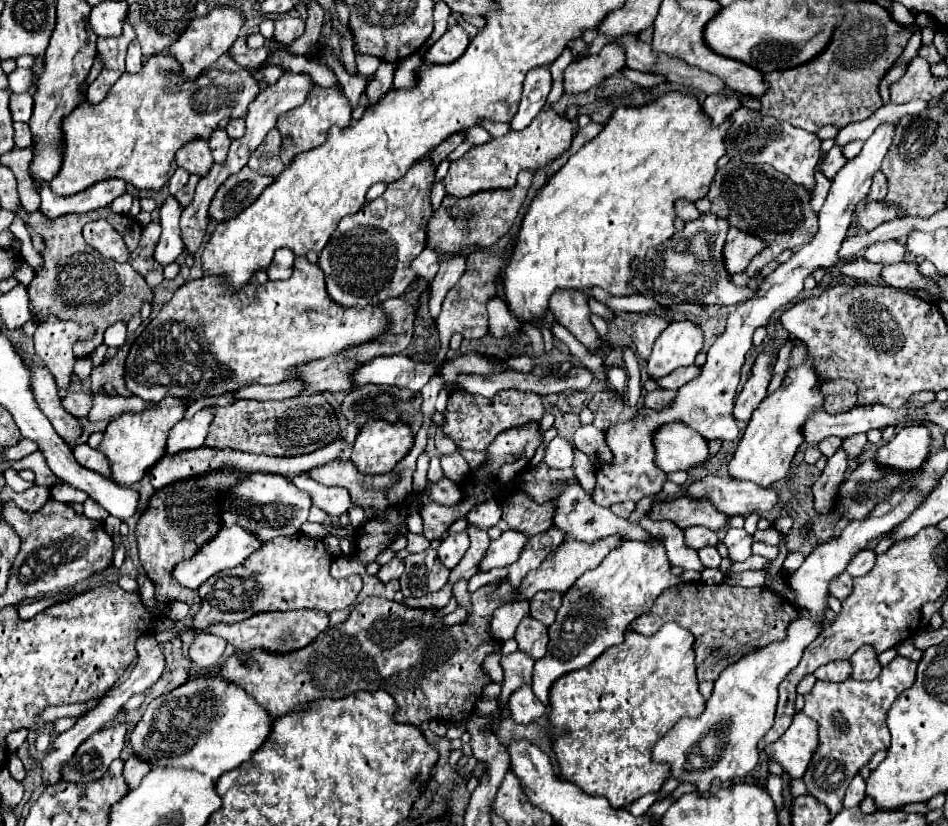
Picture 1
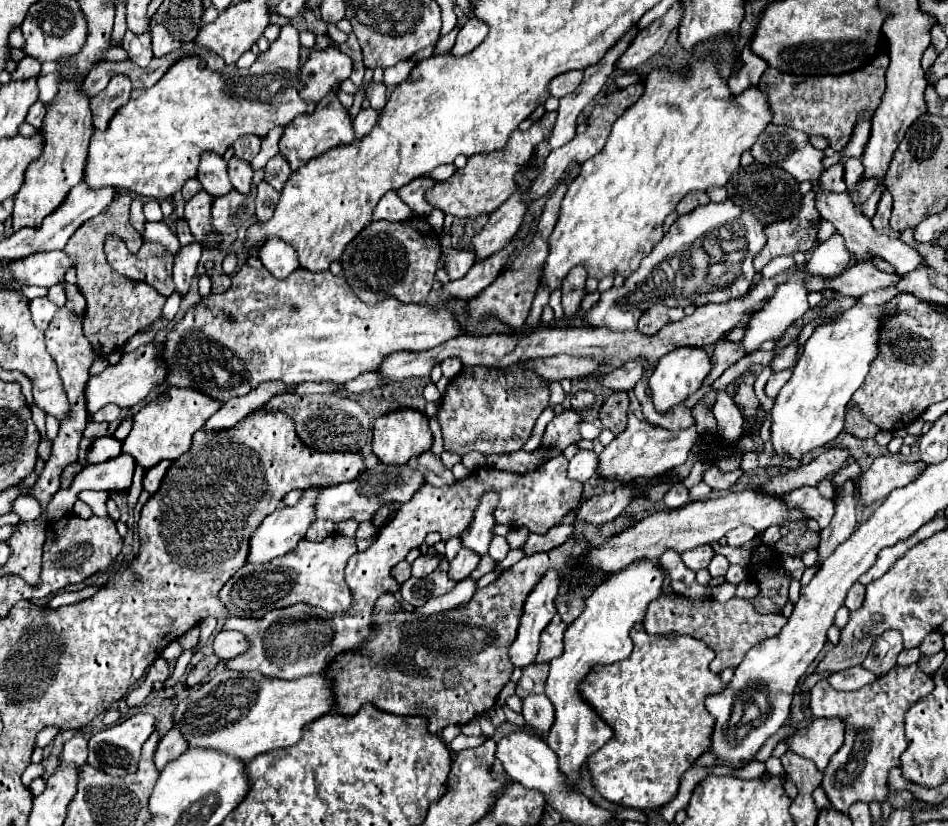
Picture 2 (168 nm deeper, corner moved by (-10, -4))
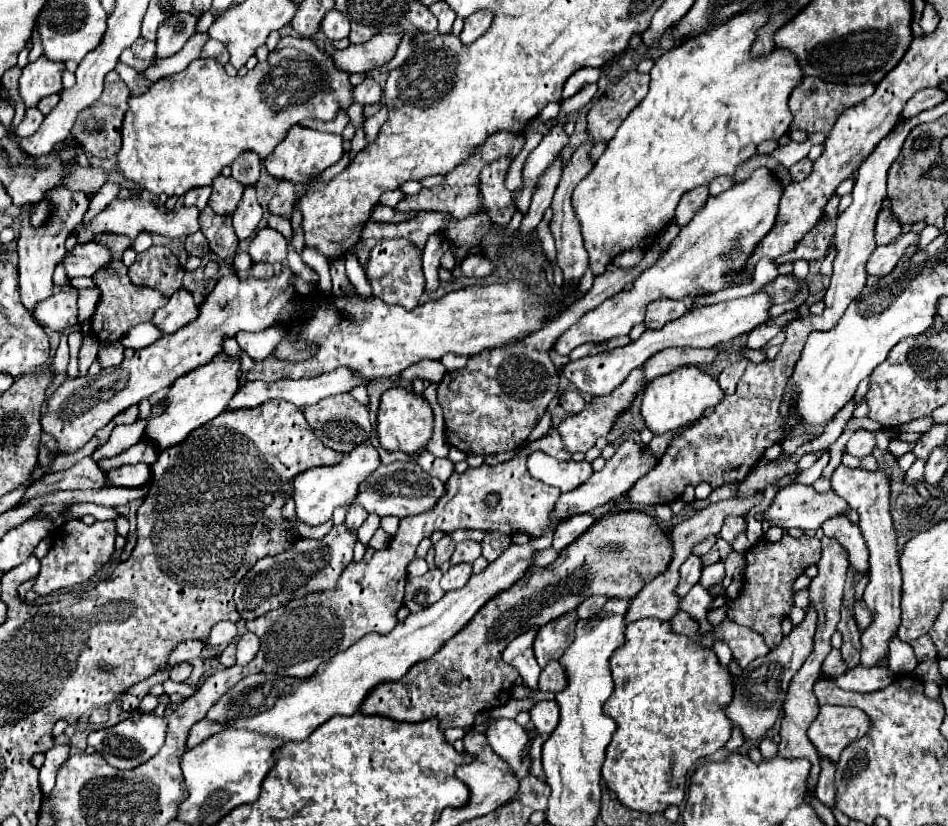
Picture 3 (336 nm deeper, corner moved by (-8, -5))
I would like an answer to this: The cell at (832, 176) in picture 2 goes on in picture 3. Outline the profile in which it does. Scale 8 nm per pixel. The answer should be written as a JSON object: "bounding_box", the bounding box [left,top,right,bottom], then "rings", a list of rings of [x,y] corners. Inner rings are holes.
{"bounding_box":[775,195,839,263],"rings":[[[833,195],[829,205],[825,207],[825,217],[813,227],[813,231],[809,231],[801,239],[801,245],[797,245],[797,249],[793,249],[793,253],[779,257],[775,263],[789,263],[789,261],[797,261],[797,259],[805,259],[805,261],[823,259],[829,251],[831,241],[833,241],[835,221],[837,221],[837,215],[839,215],[837,205],[839,205],[839,197]]]}

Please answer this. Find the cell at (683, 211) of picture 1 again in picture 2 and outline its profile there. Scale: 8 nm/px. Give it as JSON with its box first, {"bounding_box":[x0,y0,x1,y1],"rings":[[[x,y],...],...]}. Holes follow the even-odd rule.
{"bounding_box":[677,192,709,216],"rings":[[[689,192],[689,194],[677,204],[677,214],[679,214],[679,216],[689,214],[689,212],[693,212],[695,208],[705,206],[707,202],[709,202],[709,198],[707,198],[705,192]]]}

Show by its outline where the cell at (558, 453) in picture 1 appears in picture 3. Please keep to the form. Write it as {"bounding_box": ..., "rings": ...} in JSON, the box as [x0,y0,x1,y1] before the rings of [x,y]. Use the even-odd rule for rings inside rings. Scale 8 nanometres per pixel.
{"bounding_box":[529,451,593,493],"rings":[[[535,451],[529,455],[529,473],[535,479],[561,489],[561,493],[567,493],[583,485],[591,477],[593,469],[589,461],[557,461],[541,451]]]}

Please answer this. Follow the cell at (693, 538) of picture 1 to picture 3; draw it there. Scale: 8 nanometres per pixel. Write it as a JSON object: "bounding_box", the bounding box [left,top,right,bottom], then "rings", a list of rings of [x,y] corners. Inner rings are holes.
{"bounding_box":[675,555,701,597],"rings":[[[691,555],[683,565],[681,565],[681,579],[679,579],[679,585],[677,585],[677,589],[675,589],[675,593],[679,595],[679,597],[685,597],[689,591],[691,591],[691,587],[695,585],[695,583],[699,583],[699,577],[701,577],[701,559],[697,557],[697,555]]]}

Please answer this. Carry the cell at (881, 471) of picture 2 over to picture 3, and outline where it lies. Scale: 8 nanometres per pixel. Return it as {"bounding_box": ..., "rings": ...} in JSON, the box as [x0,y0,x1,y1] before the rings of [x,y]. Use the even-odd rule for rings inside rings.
{"bounding_box":[831,465,901,667],"rings":[[[839,465],[831,475],[831,489],[849,501],[851,509],[857,509],[859,513],[859,527],[863,531],[863,537],[869,545],[869,583],[865,587],[865,605],[873,613],[875,621],[869,629],[861,633],[861,665],[873,667],[877,661],[881,661],[889,651],[889,637],[897,631],[901,623],[901,569],[899,569],[899,551],[897,551],[897,537],[895,527],[891,521],[891,503],[889,503],[889,481],[885,479],[885,473],[879,469],[875,473],[863,471],[863,469],[849,469],[845,465]]]}

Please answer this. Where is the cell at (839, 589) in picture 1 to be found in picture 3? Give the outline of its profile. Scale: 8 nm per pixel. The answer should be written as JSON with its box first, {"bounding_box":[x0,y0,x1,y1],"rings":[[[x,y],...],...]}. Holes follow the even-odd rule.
{"bounding_box":[853,601,871,629],"rings":[[[855,601],[855,605],[853,605],[853,613],[855,613],[855,621],[857,621],[857,627],[859,629],[867,629],[869,625],[871,625],[871,615],[869,615],[869,609],[867,609],[867,605],[861,601],[861,603],[857,603]]]}

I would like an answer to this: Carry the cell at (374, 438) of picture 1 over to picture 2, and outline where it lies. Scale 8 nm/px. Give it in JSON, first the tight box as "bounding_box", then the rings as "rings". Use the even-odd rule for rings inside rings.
{"bounding_box":[373,410,433,464],"rings":[[[395,410],[389,414],[383,414],[375,420],[373,428],[373,454],[383,462],[383,464],[407,464],[409,458],[419,456],[427,452],[433,444],[433,434],[429,430],[429,418],[417,410]]]}

